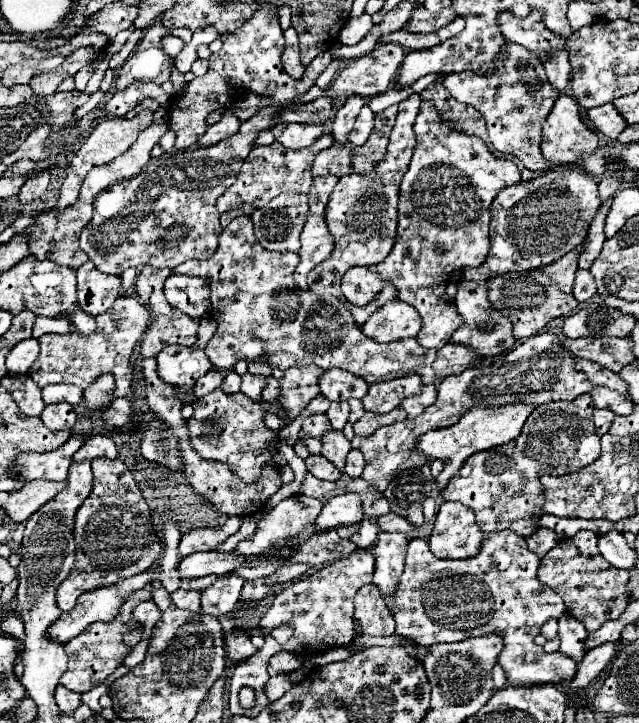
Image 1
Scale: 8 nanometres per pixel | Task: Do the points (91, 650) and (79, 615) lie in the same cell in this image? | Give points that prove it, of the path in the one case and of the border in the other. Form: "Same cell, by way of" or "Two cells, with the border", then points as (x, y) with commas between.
Two cells, with the border (65, 643), (78, 636), (90, 624), (114, 621), (115, 617), (118, 617), (123, 601), (126, 601), (127, 597), (130, 596)

